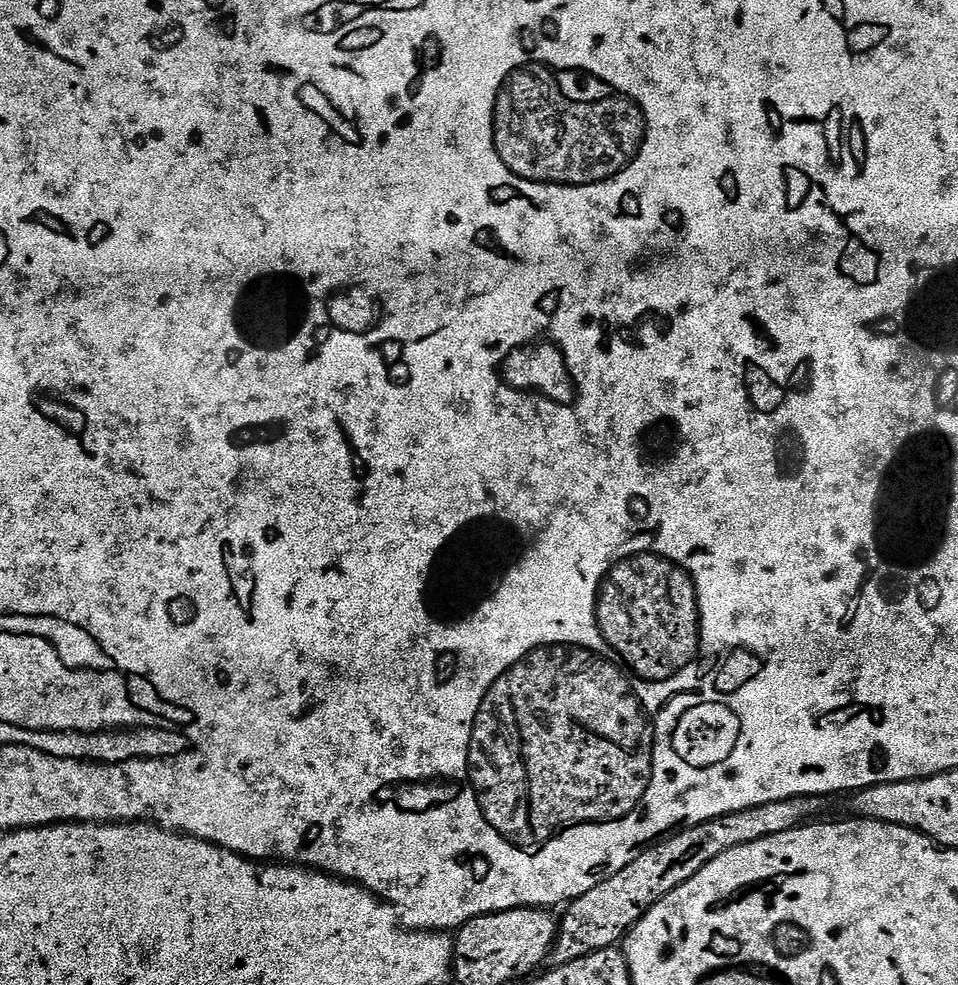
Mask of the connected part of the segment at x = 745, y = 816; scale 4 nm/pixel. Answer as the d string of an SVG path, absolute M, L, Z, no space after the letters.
M795 796L789 800L766 802L762 806L719 816L705 824L685 827L645 847L636 855L634 862L626 866L626 870L594 886L594 890L582 894L563 909L564 920L562 916L558 924L551 963L556 966L569 964L604 948L617 947L662 897L690 882L690 878L694 878L702 866L714 862L718 854L726 854L726 850L734 850L734 846L750 846L750 842L774 838L774 834L786 834L786 830L815 821L824 804L825 801L818 796Z

